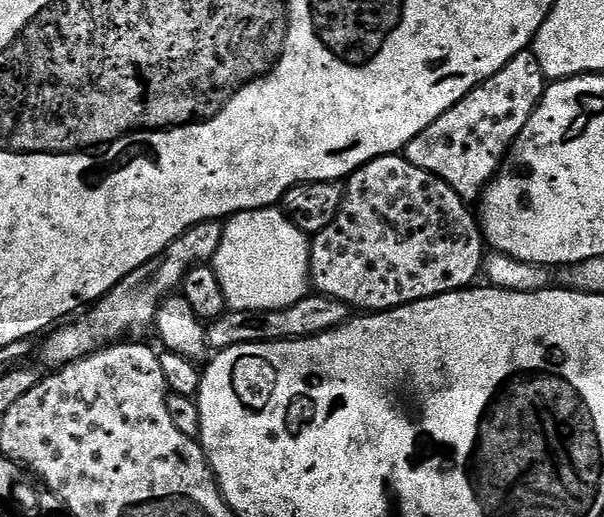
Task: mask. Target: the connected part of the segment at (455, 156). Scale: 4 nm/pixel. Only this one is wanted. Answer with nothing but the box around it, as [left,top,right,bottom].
[403,51,546,202]

